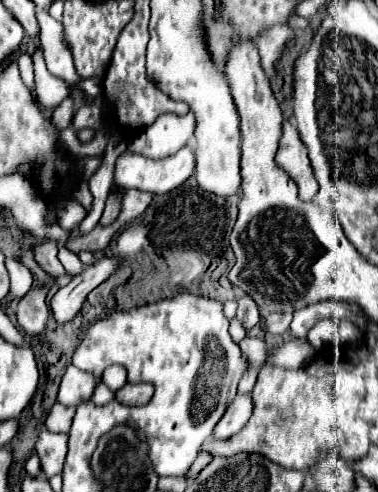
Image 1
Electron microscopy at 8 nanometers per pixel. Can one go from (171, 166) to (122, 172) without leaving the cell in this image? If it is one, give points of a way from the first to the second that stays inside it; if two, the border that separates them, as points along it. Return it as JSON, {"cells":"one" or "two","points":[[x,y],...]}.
{"cells":"one","points":[[146,172]]}

